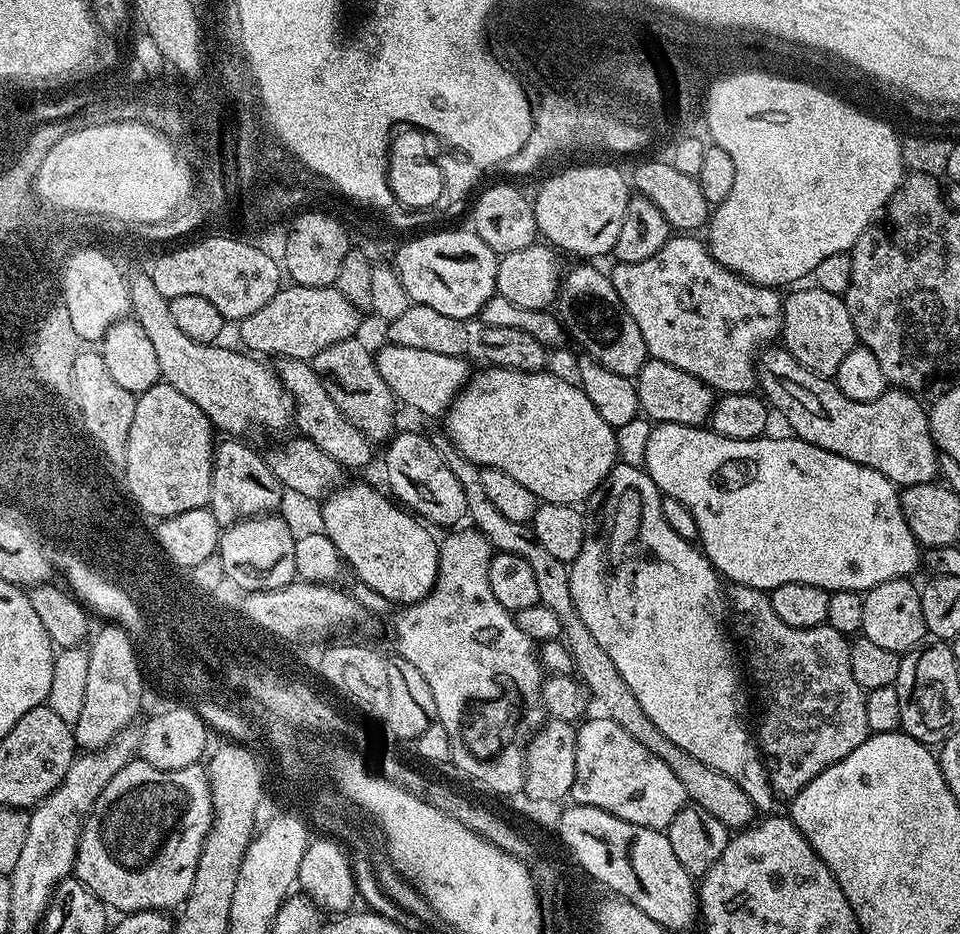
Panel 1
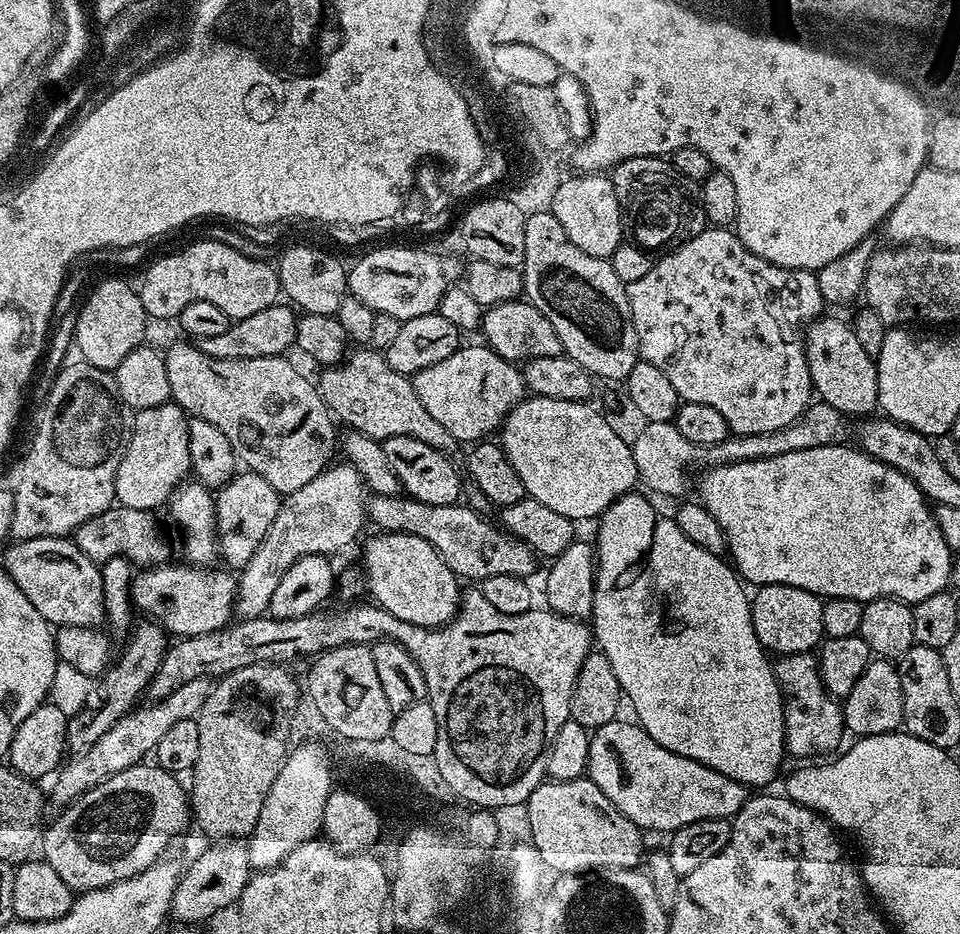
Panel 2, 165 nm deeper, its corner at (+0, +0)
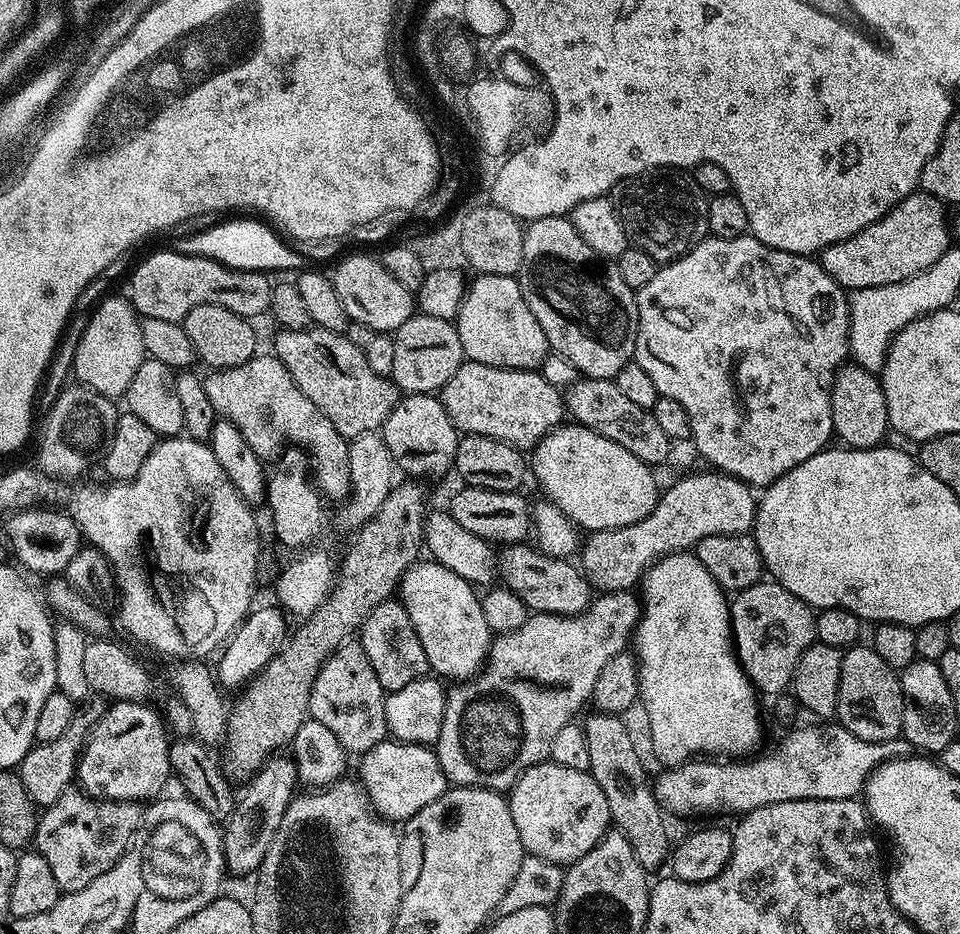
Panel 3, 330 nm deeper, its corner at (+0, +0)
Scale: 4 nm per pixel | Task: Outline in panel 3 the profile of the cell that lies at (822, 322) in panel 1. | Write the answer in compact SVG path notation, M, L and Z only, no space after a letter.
M845 363L836 373L836 381L832 383L832 431L841 436L843 443L849 448L874 448L887 437L890 427L887 416L886 394L883 393L881 377L875 372L867 372L861 364Z

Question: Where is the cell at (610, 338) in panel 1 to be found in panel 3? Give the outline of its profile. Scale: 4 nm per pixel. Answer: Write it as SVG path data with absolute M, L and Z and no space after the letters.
M568 216L531 221L524 228L520 289L538 318L553 353L561 352L581 377L611 380L636 355L636 292L626 286L619 263L600 256L578 234Z

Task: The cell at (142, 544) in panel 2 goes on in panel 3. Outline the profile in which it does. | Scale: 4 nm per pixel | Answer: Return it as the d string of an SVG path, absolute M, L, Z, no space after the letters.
M28 506L23 510L13 511L9 516L12 517L4 532L8 535L8 544L12 547L13 554L16 555L15 563L21 569L41 572L44 578L55 577L63 573L66 566L70 566L70 558L74 558L74 554L78 554L82 547L80 526L74 523L67 511L47 512L44 506Z

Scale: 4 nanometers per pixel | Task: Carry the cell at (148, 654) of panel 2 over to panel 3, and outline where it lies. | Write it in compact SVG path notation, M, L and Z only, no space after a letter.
M96 696L86 698L76 709L76 714L70 722L70 726L62 732L61 737L53 742L38 742L33 745L22 763L18 765L17 775L26 790L28 797L37 807L45 808L57 801L58 798L67 791L67 788L75 779L76 764L79 760L80 752L84 748L87 735L93 725L100 720L104 712L103 701Z

